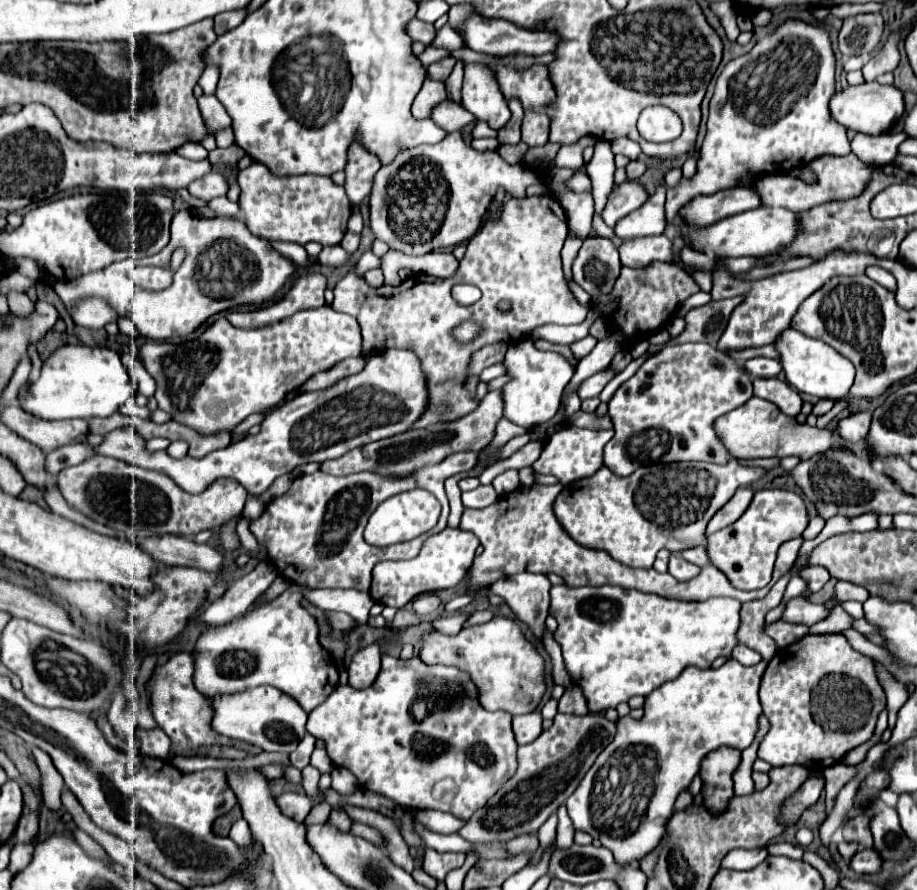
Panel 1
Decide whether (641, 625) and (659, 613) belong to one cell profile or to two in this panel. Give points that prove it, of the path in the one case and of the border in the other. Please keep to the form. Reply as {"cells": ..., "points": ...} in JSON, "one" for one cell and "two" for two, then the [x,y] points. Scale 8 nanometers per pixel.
{"cells":"one","points":[[649,618]]}

